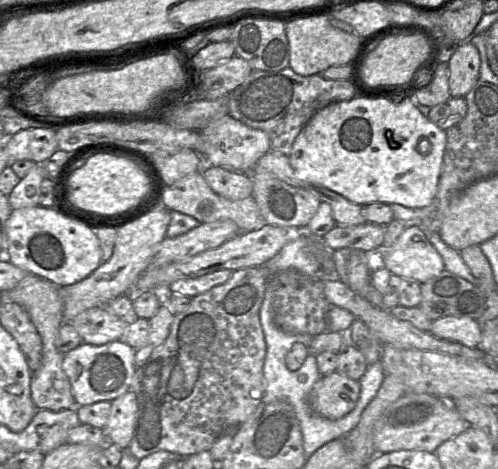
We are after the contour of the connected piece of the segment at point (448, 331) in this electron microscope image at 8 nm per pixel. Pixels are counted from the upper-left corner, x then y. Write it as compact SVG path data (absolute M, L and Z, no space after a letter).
M447 316L434 321L430 333L443 340L477 347L482 337L482 325L470 317Z

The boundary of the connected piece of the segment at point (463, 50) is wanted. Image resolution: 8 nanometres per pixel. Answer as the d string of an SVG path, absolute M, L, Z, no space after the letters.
M465 41L458 45L447 64L450 96L464 98L479 80L479 51L470 41Z

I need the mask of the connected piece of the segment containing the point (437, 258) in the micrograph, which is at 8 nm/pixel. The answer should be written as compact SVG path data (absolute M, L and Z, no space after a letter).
M408 225L391 247L381 247L383 266L393 275L423 284L445 270L442 256L418 225Z

